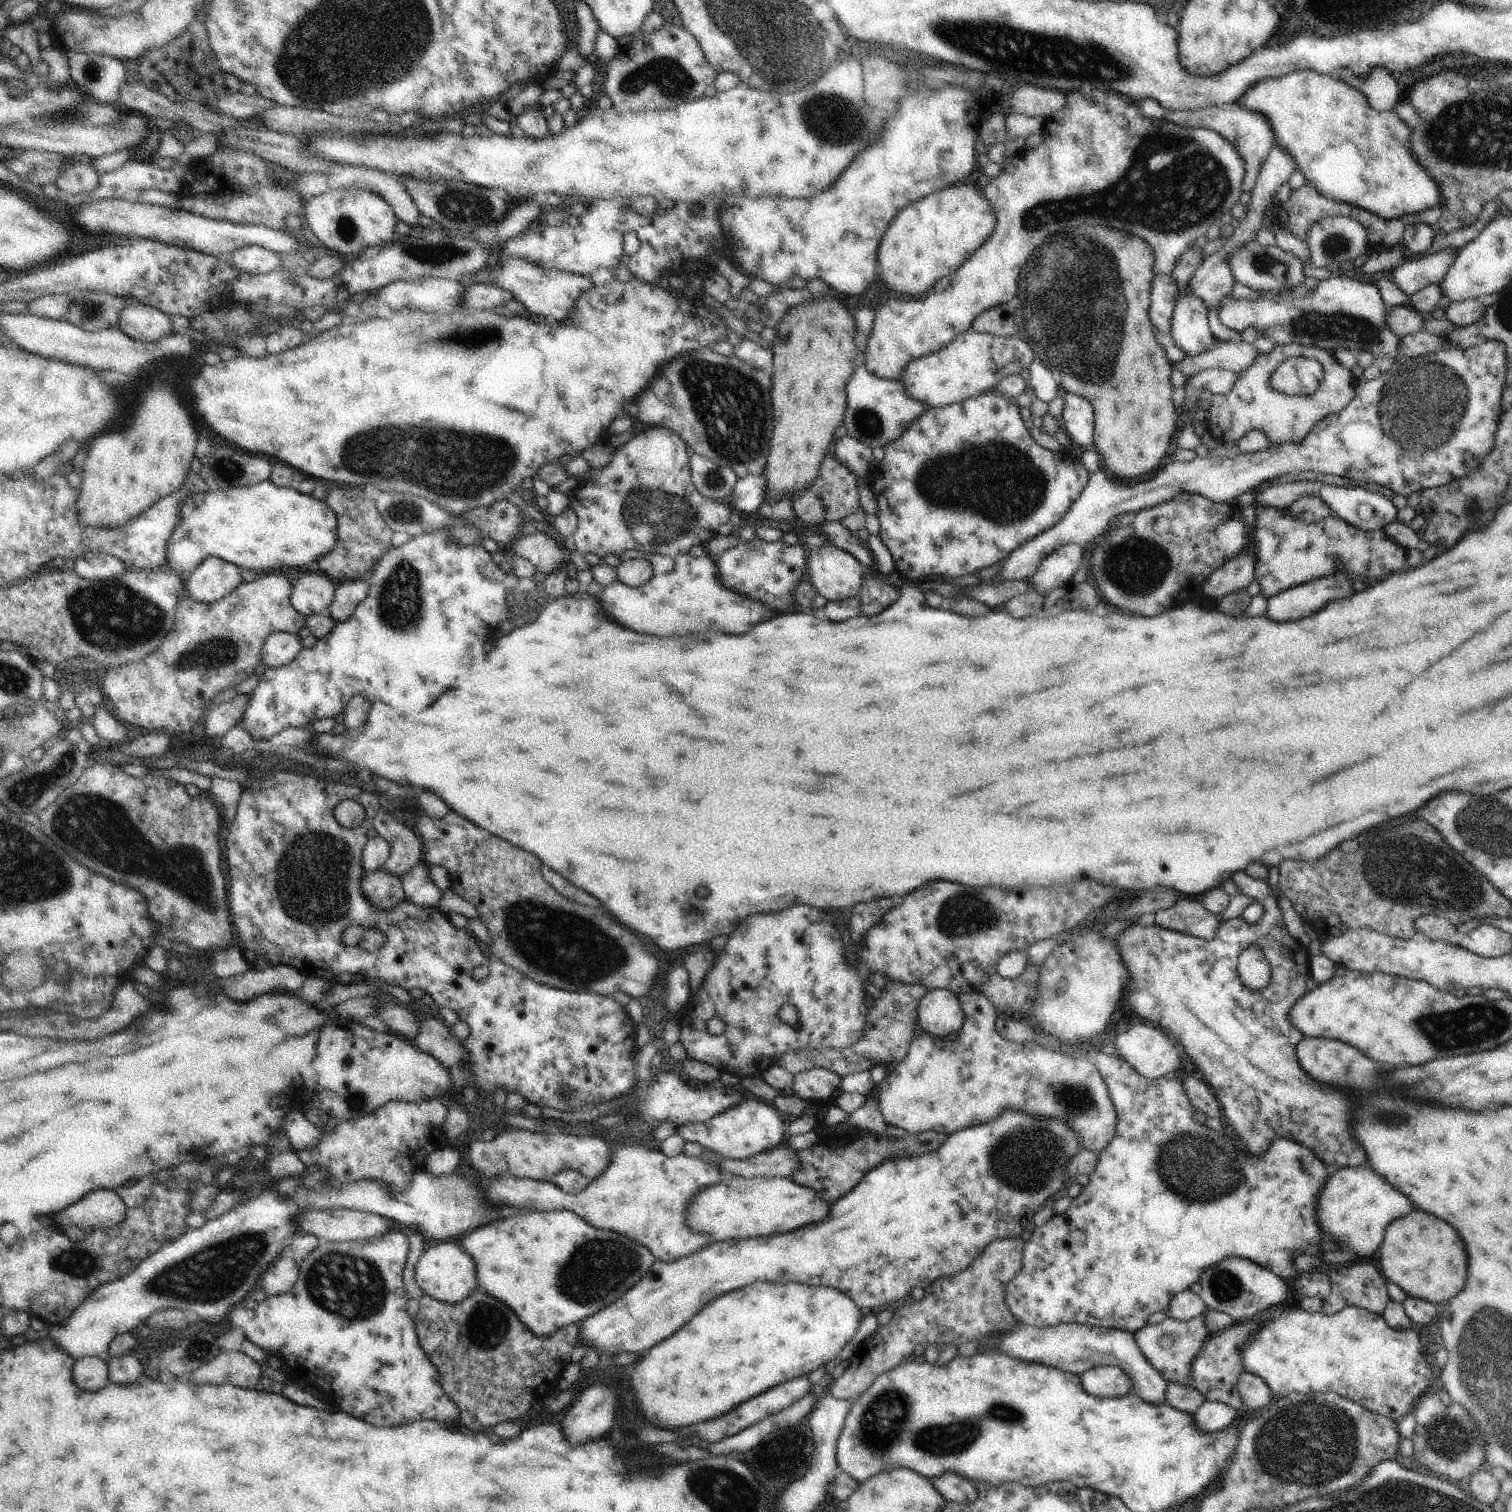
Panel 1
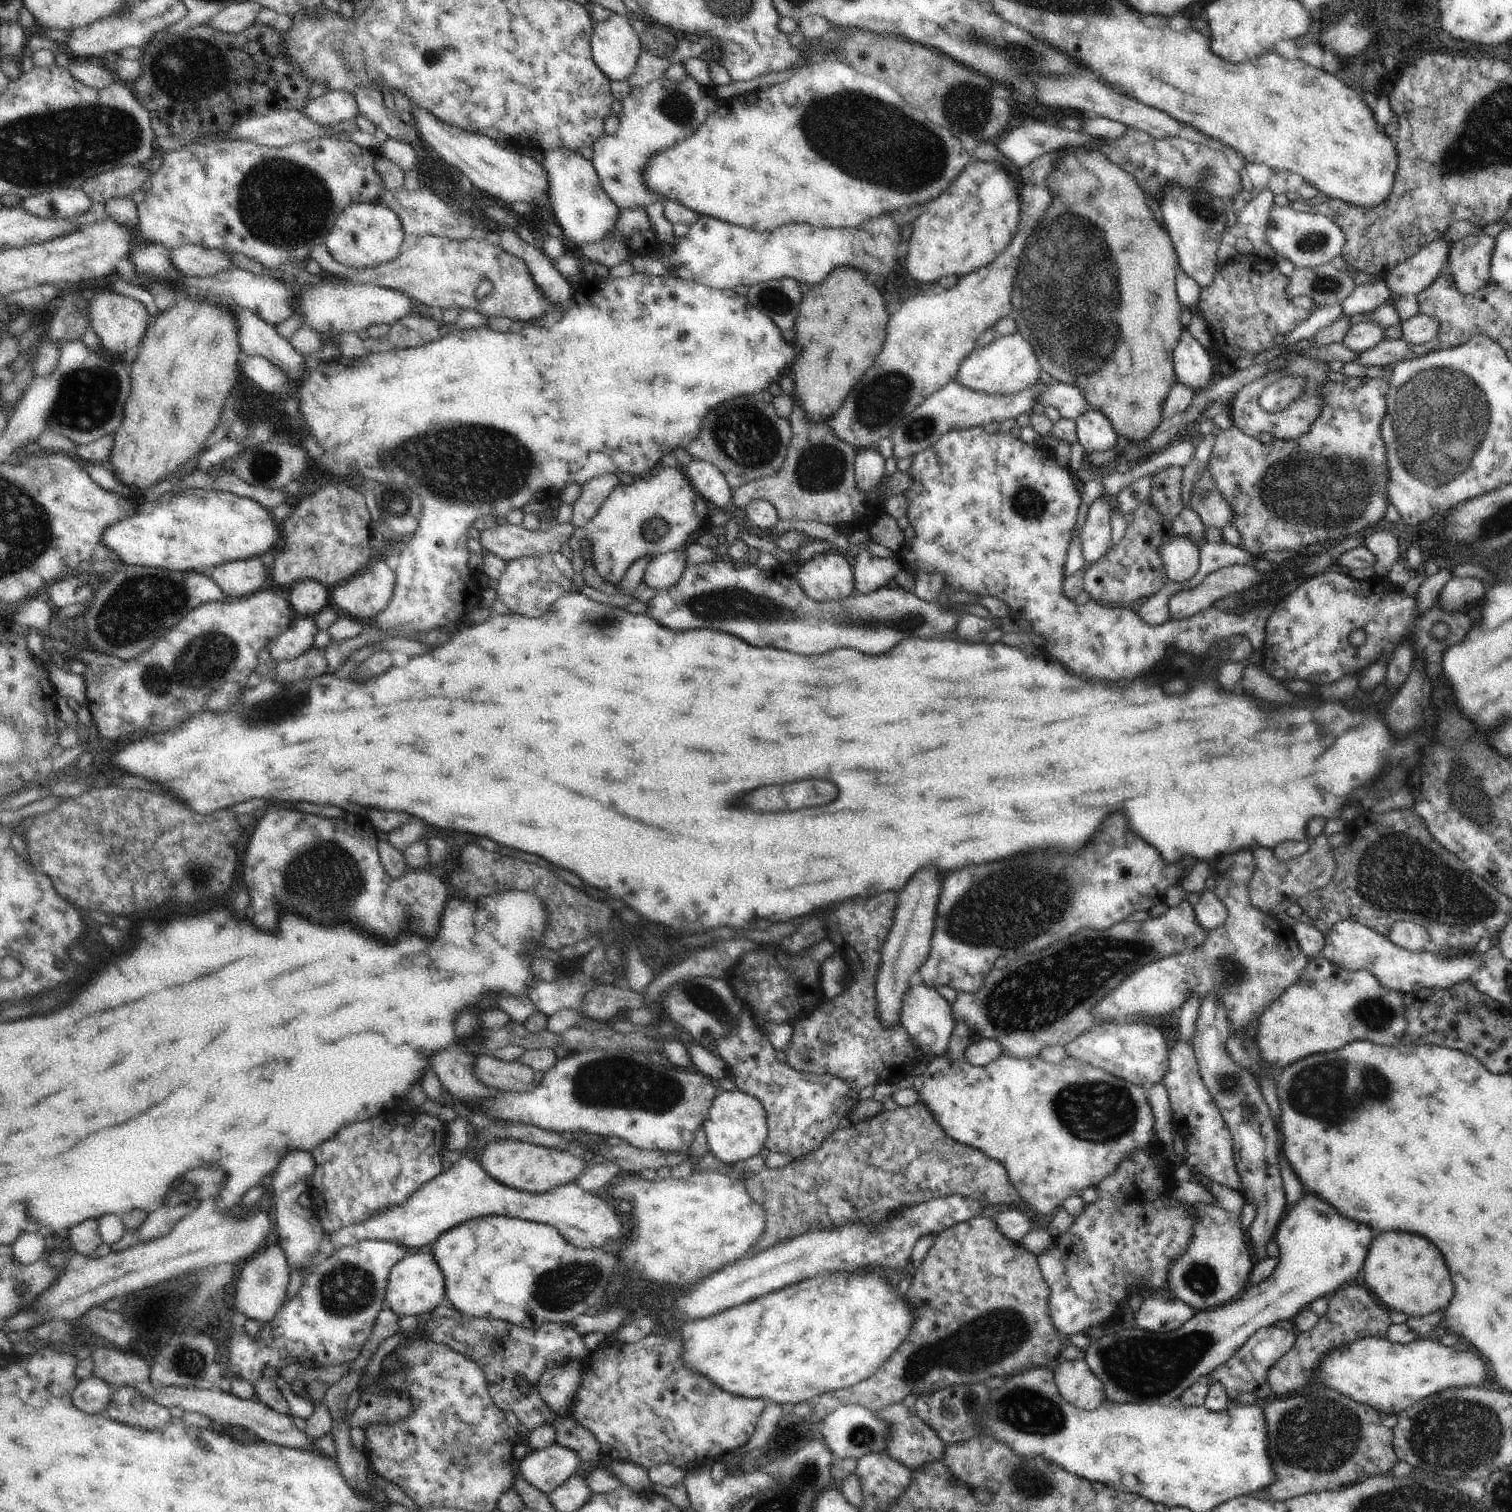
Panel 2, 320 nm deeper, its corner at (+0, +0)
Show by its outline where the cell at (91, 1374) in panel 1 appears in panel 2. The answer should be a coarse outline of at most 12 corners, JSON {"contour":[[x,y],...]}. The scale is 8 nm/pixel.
{"contour":[[93,1374],[81,1380],[74,1404],[86,1414],[100,1414],[114,1392]]}

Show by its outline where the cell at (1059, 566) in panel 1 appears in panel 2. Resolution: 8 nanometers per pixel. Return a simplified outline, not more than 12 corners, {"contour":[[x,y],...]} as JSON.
{"contour":[[1104,494],[1090,503],[1081,540],[1086,568],[1112,547],[1117,510]]}

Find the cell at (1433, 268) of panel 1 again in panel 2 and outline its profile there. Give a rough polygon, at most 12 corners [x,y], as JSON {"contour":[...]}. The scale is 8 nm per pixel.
{"contour":[[1495,238],[1453,242],[1446,274],[1463,295],[1490,282]]}

